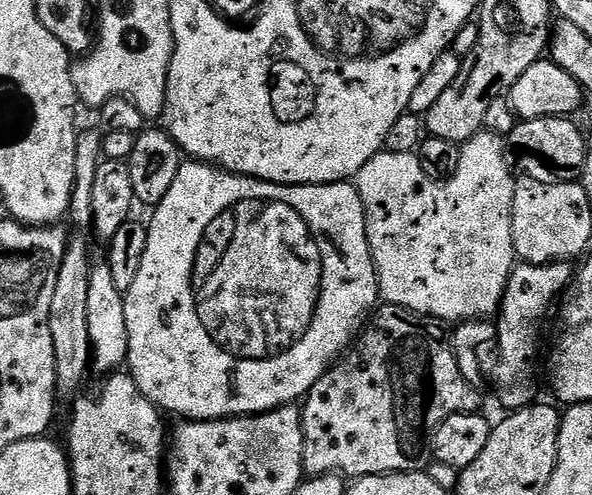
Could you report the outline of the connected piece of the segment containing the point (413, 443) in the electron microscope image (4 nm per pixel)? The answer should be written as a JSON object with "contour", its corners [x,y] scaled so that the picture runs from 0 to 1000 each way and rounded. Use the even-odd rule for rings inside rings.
{"contour":[[[647,614],[627,638],[608,679],[596,691],[595,703],[569,733],[552,745],[551,756],[525,782],[508,820],[512,863],[512,943],[524,964],[539,964],[549,956],[569,956],[584,968],[613,964],[642,964],[654,956],[703,956],[718,949],[728,937],[726,881],[757,846],[772,834],[806,834],[816,822],[809,788],[794,776],[784,758],[777,758],[777,741],[770,733],[767,705],[757,687],[757,673],[747,665],[735,642],[720,640],[715,632],[698,632],[674,616]]]}

